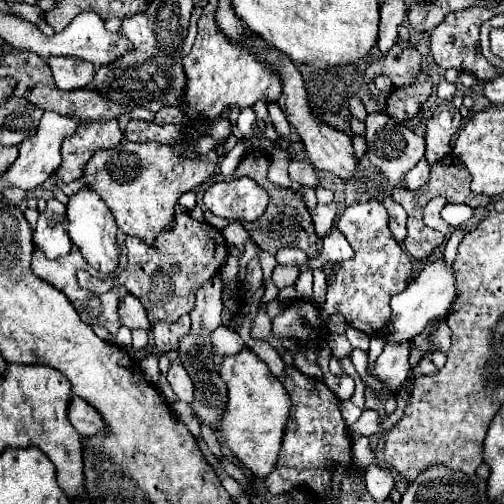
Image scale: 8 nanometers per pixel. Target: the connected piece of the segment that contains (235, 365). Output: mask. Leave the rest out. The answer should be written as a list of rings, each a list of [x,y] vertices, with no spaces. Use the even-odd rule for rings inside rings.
[[[254,351],[224,357],[220,375],[228,383],[228,409],[224,421],[220,421],[222,439],[228,443],[232,455],[254,477],[266,477],[276,465],[286,423],[292,413],[292,399],[278,377],[272,375],[268,365]]]

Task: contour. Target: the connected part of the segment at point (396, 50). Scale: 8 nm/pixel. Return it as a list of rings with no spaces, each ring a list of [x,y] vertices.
[[[394,45],[386,57],[372,61],[364,73],[364,77],[374,79],[378,75],[388,75],[394,85],[412,85],[422,71],[426,71],[426,57],[416,49],[402,49]]]

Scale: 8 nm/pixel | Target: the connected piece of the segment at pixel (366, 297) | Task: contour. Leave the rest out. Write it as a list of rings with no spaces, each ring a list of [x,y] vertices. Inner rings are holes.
[[[366,201],[346,207],[336,227],[346,235],[354,249],[354,259],[338,263],[328,279],[328,293],[322,309],[332,315],[340,311],[346,321],[368,335],[378,335],[390,323],[390,299],[400,293],[412,279],[412,263],[408,253],[392,239],[388,229],[388,213],[378,201]]]

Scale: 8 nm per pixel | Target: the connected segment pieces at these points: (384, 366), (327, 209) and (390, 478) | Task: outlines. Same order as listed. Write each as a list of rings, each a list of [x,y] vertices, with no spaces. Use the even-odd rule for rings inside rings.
[[[412,341],[384,345],[384,351],[376,359],[376,365],[372,369],[372,375],[378,377],[386,389],[398,391],[398,387],[408,379],[410,347],[412,347]]]
[[[336,201],[326,203],[326,205],[318,205],[312,211],[312,219],[314,219],[314,225],[316,225],[316,233],[318,235],[326,235],[332,229],[332,225],[334,225],[336,215],[338,215],[338,203]]]
[[[370,465],[366,469],[366,485],[368,485],[368,493],[376,501],[384,501],[394,487],[394,473],[390,469],[380,469],[376,465]]]

